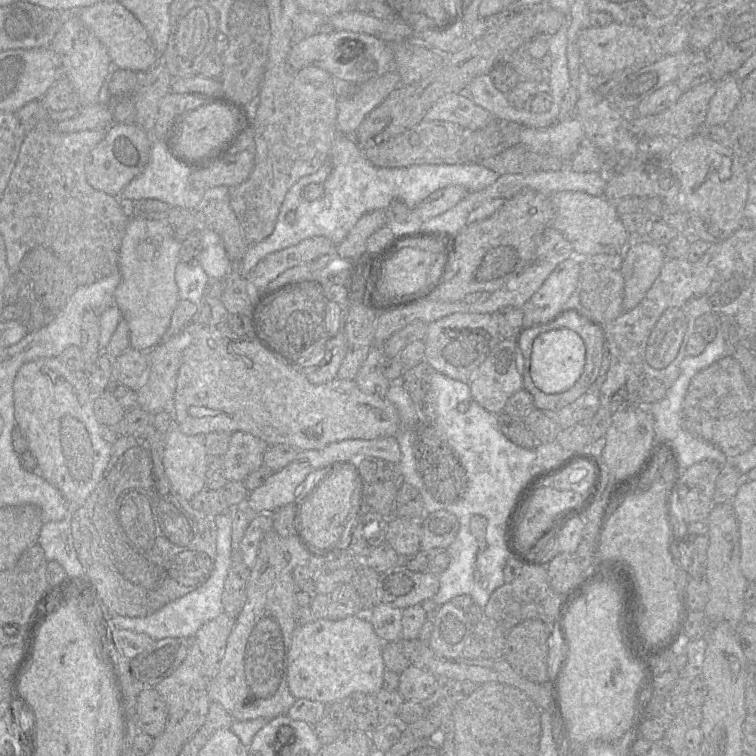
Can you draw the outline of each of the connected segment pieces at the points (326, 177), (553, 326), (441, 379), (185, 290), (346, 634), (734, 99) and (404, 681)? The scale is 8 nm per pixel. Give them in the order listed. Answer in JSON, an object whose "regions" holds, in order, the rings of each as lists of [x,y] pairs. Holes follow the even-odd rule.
{"regions":[[[[337,133],[330,159],[317,172],[299,179],[287,192],[272,234],[262,242],[248,244],[247,252],[239,263],[239,274],[248,278],[266,255],[294,246],[307,238],[324,236],[337,246],[363,215],[375,210],[386,210],[392,201],[402,201],[409,209],[415,209],[437,190],[461,186],[468,192],[477,192],[493,184],[500,176],[480,163],[471,162],[401,168],[377,167],[366,158],[353,136]],[[312,183],[323,184],[322,198],[308,200],[304,197],[304,189]]],[[[570,311],[557,320],[550,321],[547,324],[529,327],[522,334],[518,347],[521,349],[524,357],[523,389],[533,396],[534,408],[544,412],[558,424],[561,430],[576,424],[589,425],[601,407],[599,398],[600,389],[606,380],[610,366],[609,346],[599,328],[590,324],[575,312]],[[563,328],[573,330],[582,338],[586,349],[584,369],[578,381],[569,390],[559,394],[545,394],[535,386],[530,375],[533,342],[538,335],[544,332]]],[[[437,371],[433,374],[430,389],[424,405],[415,405],[408,392],[400,383],[392,383],[386,398],[397,409],[400,426],[396,433],[401,458],[397,465],[397,478],[400,483],[408,483],[417,488],[422,496],[425,514],[438,510],[447,510],[459,521],[459,530],[453,543],[447,548],[450,562],[447,569],[439,575],[439,591],[433,597],[438,605],[443,605],[460,595],[470,596],[474,603],[484,609],[492,593],[502,586],[504,581],[503,568],[509,556],[504,545],[504,529],[514,501],[531,476],[537,471],[534,468],[535,450],[524,449],[512,443],[501,431],[498,416],[486,411],[472,397],[470,385],[451,379]],[[421,423],[433,423],[439,430],[445,442],[453,449],[466,473],[466,491],[462,499],[452,504],[436,501],[426,490],[420,478],[414,457],[414,430]]],[[[180,261],[175,270],[175,280],[179,290],[179,299],[189,300],[199,307],[204,291],[210,282],[202,266],[200,264],[191,266]]],[[[368,614],[340,620],[315,619],[296,626],[289,651],[288,684],[297,699],[309,699],[327,705],[354,692],[377,694],[383,689],[387,670],[383,658],[384,642],[368,619]]],[[[734,75],[717,82],[716,93],[709,103],[705,126],[728,126],[729,119],[743,96]]],[[[410,665],[400,674],[398,691],[408,701],[426,701],[437,689],[437,677],[421,668]]]]}

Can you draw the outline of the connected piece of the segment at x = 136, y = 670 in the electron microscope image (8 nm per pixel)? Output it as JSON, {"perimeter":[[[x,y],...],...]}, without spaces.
{"perimeter":[[[164,638],[130,660],[133,676],[144,687],[155,688],[182,664],[189,649],[188,638]]]}

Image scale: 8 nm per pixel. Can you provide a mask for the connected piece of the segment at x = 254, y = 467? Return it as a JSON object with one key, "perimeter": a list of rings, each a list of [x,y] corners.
{"perimeter":[[[232,433],[229,449],[223,456],[223,471],[227,480],[244,481],[248,475],[260,469],[269,447],[268,443],[250,433]]]}

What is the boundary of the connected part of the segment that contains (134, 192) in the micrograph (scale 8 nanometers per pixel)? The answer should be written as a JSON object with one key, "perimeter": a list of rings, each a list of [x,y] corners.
{"perimeter":[[[152,138],[149,161],[145,169],[134,177],[122,190],[120,197],[138,201],[141,199],[156,199],[166,202],[171,207],[182,207],[200,210],[204,202],[213,200],[228,200],[231,187],[216,186],[197,191],[189,182],[191,170],[179,163],[174,157],[168,143]]]}

